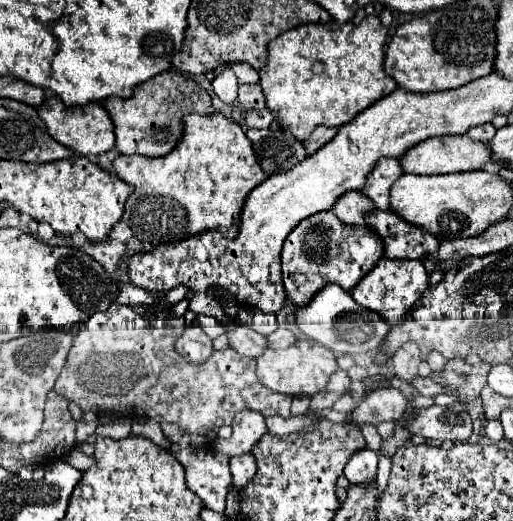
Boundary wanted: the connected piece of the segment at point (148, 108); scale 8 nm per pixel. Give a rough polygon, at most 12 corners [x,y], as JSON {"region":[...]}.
{"region":[[176,69],[108,97],[116,149],[162,157],[210,95]]}

